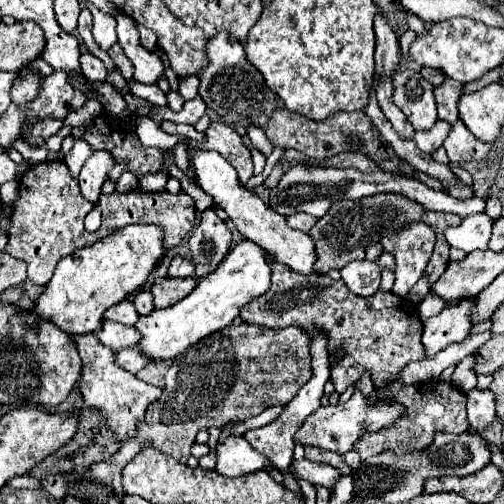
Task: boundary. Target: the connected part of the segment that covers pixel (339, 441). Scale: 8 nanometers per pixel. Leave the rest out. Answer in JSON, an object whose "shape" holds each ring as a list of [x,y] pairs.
{"shape":[[[355,389],[355,393],[351,395],[351,399],[347,403],[337,403],[337,405],[327,405],[327,407],[321,405],[315,413],[311,413],[305,419],[303,427],[297,431],[295,441],[303,443],[303,445],[317,445],[321,449],[345,455],[347,451],[353,449],[355,441],[359,441],[365,433],[377,433],[377,431],[393,425],[393,421],[401,419],[403,415],[405,415],[405,407],[399,401],[377,399],[375,403],[371,403],[369,397],[365,397],[359,389]]]}

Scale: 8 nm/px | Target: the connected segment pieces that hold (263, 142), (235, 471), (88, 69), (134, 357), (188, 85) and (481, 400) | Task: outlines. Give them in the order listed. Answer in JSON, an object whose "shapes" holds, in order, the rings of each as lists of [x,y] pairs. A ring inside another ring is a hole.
{"shapes":[[[[253,127],[253,129],[247,129],[247,135],[249,135],[249,139],[251,139],[251,145],[253,145],[257,151],[261,151],[265,157],[269,157],[269,155],[273,153],[273,143],[267,139],[265,131]]],[[[237,435],[227,437],[221,445],[215,447],[217,453],[217,471],[225,477],[239,477],[245,473],[253,473],[265,469],[269,463],[261,453],[255,453],[251,445]]],[[[89,51],[81,55],[81,69],[83,69],[83,75],[91,83],[103,83],[105,77],[107,77],[107,69],[105,69],[103,61],[97,59],[95,55],[91,55]]],[[[133,347],[123,349],[123,351],[115,351],[115,361],[121,369],[129,371],[129,373],[137,373],[141,371],[149,361],[145,361],[145,357],[141,357],[141,353],[137,353]]],[[[197,75],[193,77],[181,77],[181,83],[179,83],[179,93],[183,99],[193,99],[199,95],[199,85],[201,85],[201,79]]],[[[471,389],[467,393],[467,419],[473,431],[483,433],[491,423],[497,421],[495,413],[495,399],[489,389]]]]}

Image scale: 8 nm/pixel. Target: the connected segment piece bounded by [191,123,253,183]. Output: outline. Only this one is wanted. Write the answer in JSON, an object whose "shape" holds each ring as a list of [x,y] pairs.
{"shape":[[[211,123],[207,129],[207,141],[203,145],[191,143],[191,147],[219,151],[237,169],[241,183],[247,183],[253,175],[251,151],[241,143],[239,133],[225,123]]]}

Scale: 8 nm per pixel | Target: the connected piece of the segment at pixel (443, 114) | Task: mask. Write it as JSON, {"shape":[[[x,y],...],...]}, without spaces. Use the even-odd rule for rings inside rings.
{"shape":[[[447,79],[441,87],[435,89],[435,99],[437,99],[437,111],[439,111],[439,119],[451,121],[451,125],[459,119],[459,111],[457,111],[457,101],[461,97],[463,91],[463,83]]]}

